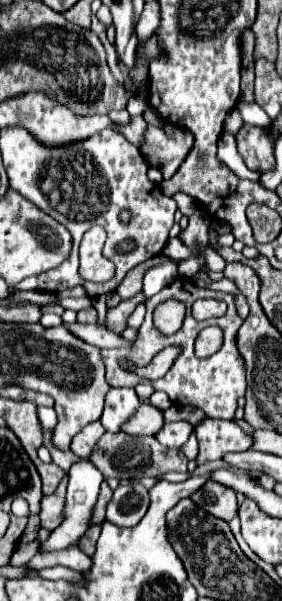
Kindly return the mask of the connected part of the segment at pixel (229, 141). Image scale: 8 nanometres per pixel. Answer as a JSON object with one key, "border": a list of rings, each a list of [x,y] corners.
{"border":[[[227,130],[223,132],[217,154],[219,154],[219,158],[221,158],[239,178],[247,178],[247,180],[259,182],[261,174],[259,174],[259,172],[251,172],[251,170],[245,166],[243,158],[239,156],[239,152],[237,152],[237,148],[235,148],[235,138],[233,138],[231,132],[227,132]]]}

